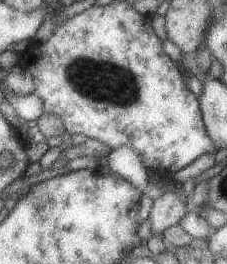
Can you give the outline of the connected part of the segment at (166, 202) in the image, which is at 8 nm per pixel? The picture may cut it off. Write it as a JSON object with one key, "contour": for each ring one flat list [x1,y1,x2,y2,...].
{"contour":[[166,190,153,201,147,215,151,233,162,233,170,226,178,226,182,216,187,212,183,190]]}

